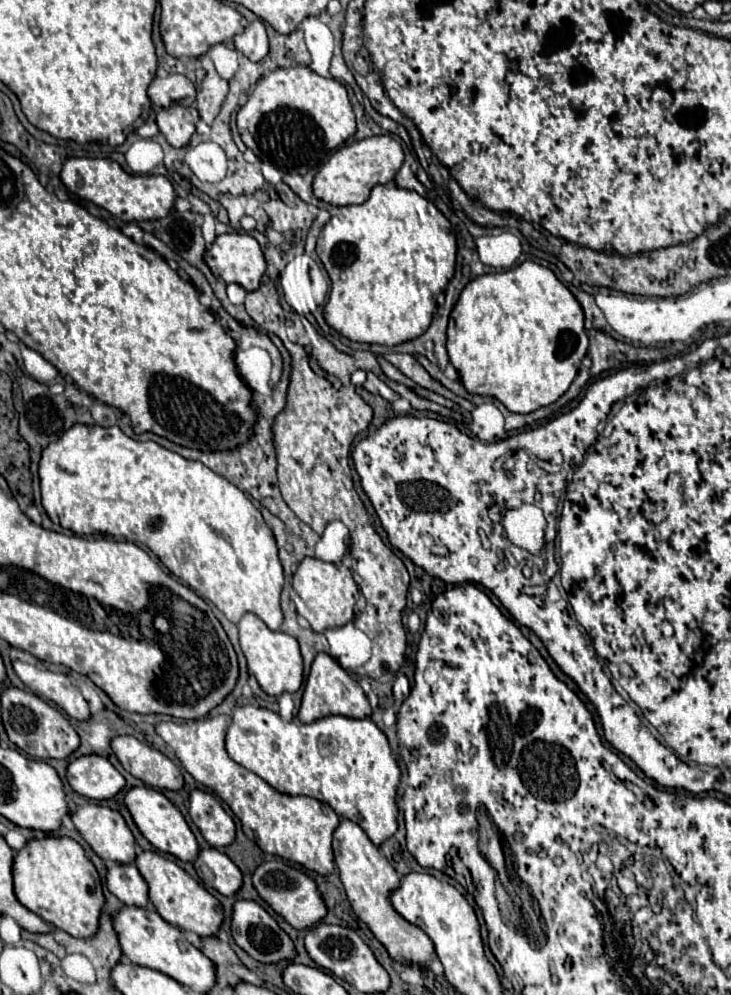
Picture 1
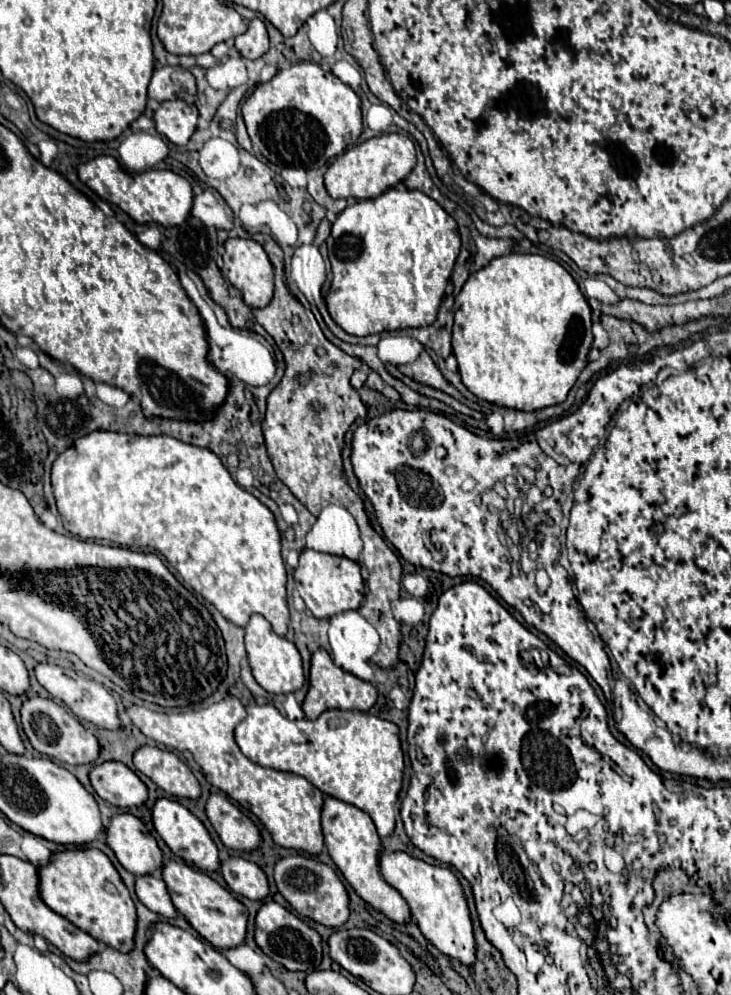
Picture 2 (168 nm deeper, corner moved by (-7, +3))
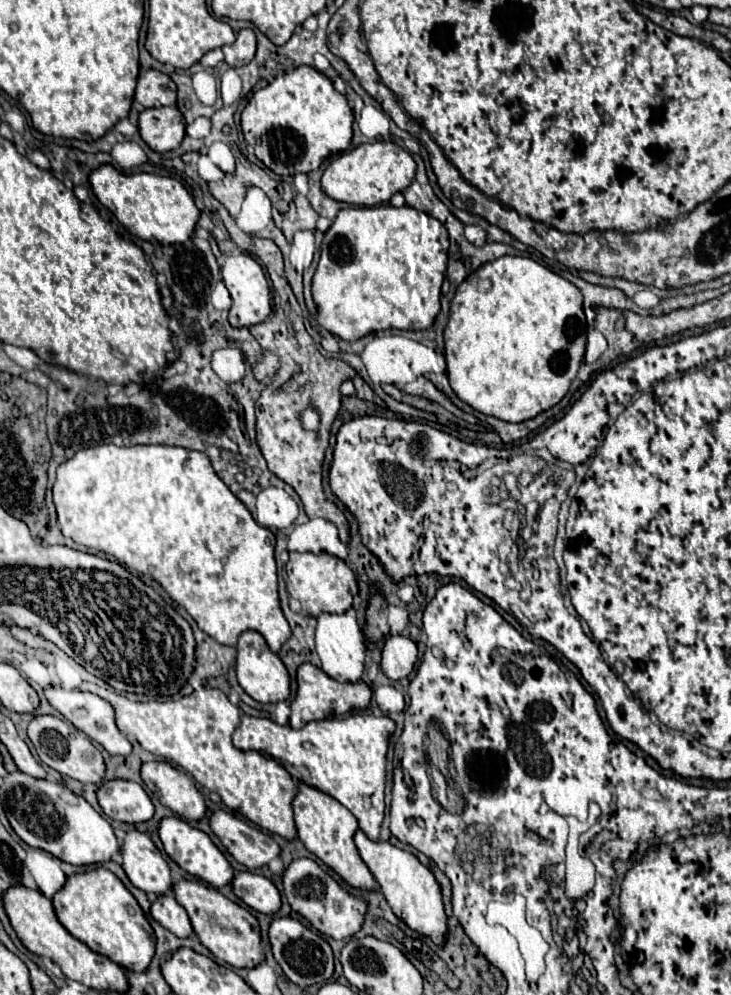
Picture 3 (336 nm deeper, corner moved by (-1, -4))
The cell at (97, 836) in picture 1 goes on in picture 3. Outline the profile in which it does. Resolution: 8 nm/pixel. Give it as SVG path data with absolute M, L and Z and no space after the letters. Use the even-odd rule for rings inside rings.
M138 830L128 832L122 842L122 868L130 882L146 894L164 896L172 890L168 862L162 858L162 852L154 842Z

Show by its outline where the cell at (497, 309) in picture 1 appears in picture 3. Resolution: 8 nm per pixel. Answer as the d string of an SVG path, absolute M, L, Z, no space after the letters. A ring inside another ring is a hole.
M502 256L494 262L486 262L482 264L478 270L474 270L474 274L470 274L462 284L460 288L456 290L452 302L450 302L450 320L448 320L448 326L444 330L444 342L446 342L446 376L450 380L450 386L452 390L456 392L456 396L470 404L474 410L486 414L486 416L494 416L494 418L500 418L504 422L524 422L524 420L530 420L534 416L538 416L540 412L546 412L550 410L552 406L556 406L564 394L568 392L572 380L576 378L578 374L578 368L584 360L584 350L586 350L586 316L584 316L584 310L582 310L582 292L572 284L568 282L566 278L554 274L552 270L548 270L546 266L530 260L530 258L524 258L524 256ZM480 278L488 278L492 282L492 290L486 292L486 294L480 294L476 290L476 282Z

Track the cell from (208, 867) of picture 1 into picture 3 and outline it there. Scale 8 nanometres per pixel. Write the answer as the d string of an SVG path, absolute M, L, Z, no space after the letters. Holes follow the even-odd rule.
M240 872L232 880L234 894L248 904L250 908L262 912L262 914L276 914L282 906L282 898L278 888L264 876L254 872Z

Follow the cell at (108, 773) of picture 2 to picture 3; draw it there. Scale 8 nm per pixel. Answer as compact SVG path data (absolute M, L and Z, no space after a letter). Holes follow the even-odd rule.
M110 780L98 790L98 802L106 816L126 824L148 822L154 816L154 804L144 788L130 780Z

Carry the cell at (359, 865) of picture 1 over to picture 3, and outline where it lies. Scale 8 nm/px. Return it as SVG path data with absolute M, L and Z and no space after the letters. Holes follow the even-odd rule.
M296 782L298 794L294 796L292 810L294 810L294 824L298 838L302 844L316 854L324 864L328 864L338 876L342 876L350 886L354 888L366 888L366 890L376 890L376 880L366 870L366 864L362 858L358 858L358 848L354 846L354 830L358 830L358 822L354 814L344 808L338 800L334 800L330 794L324 794L318 788L312 788L304 782Z

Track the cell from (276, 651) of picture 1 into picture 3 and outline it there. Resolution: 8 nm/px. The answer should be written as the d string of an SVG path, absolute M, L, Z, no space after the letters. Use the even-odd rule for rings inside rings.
M246 630L240 638L238 638L238 656L236 656L236 676L238 676L238 684L244 688L244 692L254 698L256 702L280 702L286 700L290 696L290 676L282 664L282 660L278 658L278 654L274 654L266 640L254 632L254 630Z

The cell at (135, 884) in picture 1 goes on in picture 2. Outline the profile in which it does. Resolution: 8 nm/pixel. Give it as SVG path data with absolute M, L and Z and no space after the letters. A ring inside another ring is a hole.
M156 875L136 877L134 889L136 889L138 899L150 911L154 911L158 915L164 915L164 917L176 917L178 915L172 901L170 901L170 895L168 895L168 889L166 889L162 877L156 877Z

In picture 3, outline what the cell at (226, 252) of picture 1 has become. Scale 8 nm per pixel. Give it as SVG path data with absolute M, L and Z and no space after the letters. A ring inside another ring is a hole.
M230 254L226 256L226 262L222 266L222 276L224 276L224 284L232 296L232 308L230 308L230 324L234 328L250 328L256 326L260 322L264 322L272 308L270 308L270 288L268 288L268 280L264 276L262 266L258 264L258 260L250 254Z

